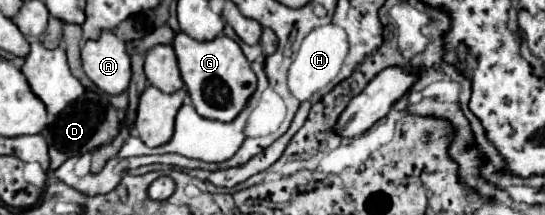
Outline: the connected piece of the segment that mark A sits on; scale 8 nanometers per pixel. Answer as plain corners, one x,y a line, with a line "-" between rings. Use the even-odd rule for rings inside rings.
102,30
98,40
84,44
82,66
86,76
106,94
122,94
130,84
126,44
110,30

